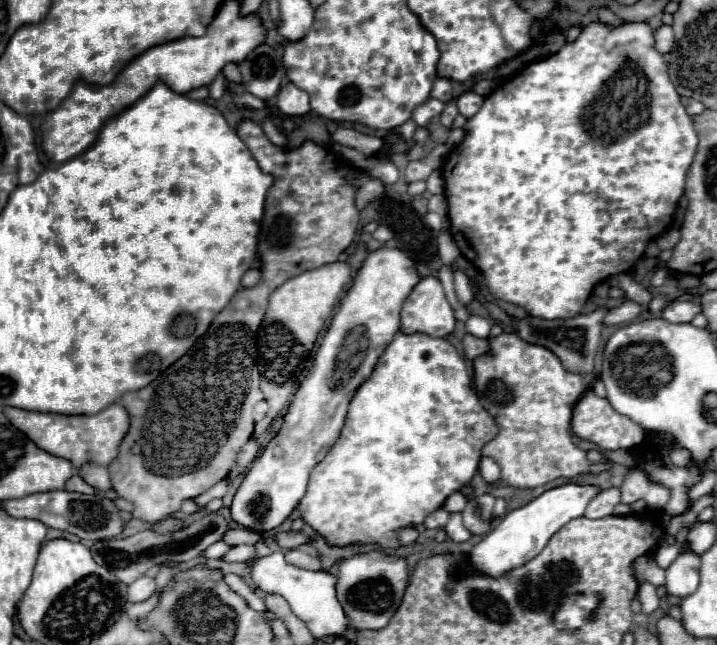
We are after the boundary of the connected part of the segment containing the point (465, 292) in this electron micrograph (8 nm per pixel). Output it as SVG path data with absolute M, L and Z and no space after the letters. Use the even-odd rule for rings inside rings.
M455 270L453 272L453 278L455 278L455 294L459 298L461 304L469 304L473 300L473 290L469 286L469 278L465 272L461 270Z

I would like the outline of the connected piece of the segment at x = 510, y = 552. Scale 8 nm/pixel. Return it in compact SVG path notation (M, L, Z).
M563 484L543 492L527 506L505 514L505 518L501 518L499 524L495 524L489 530L489 534L485 534L483 540L477 542L471 548L471 552L467 552L465 558L449 570L449 574L453 578L467 576L469 572L477 572L483 576L503 576L505 572L519 568L521 564L527 564L545 548L545 544L557 530L561 530L569 520L583 516L587 504L597 494L599 494L597 486L577 486L577 484Z

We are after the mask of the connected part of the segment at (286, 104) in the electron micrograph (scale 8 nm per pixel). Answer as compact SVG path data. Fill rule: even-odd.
M291 82L285 84L281 88L281 92L277 94L277 106L287 116L303 116L311 110L309 108L309 94Z

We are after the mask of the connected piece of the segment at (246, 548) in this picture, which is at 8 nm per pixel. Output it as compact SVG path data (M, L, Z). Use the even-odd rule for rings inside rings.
M252 545L232 546L232 548L222 556L222 560L227 562L243 562L254 555L255 549Z

